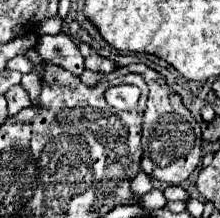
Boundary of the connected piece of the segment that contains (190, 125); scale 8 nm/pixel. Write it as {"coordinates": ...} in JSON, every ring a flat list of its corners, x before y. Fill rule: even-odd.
{"coordinates":[[131,63,129,67,119,67,111,73,95,73,85,69,81,79,89,85,95,85,101,79,115,79,125,73,139,73,143,75,147,87,149,87,149,97,147,97,147,109,143,113,143,159,141,159,141,169,157,181,163,181,167,185,181,185,191,171,199,165,201,161,201,127,191,115,191,111,183,105,179,93,175,93,165,77,157,73,155,69,147,67,145,63]]}

